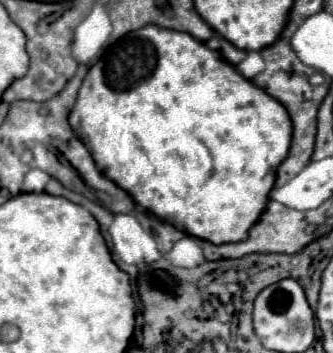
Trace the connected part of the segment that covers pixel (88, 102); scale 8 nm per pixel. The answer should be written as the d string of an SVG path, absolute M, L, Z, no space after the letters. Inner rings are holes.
M153 24L143 26L135 32L129 32L127 36L117 40L113 46L105 50L101 60L97 60L89 68L79 88L77 102L69 114L69 124L73 126L75 134L83 140L83 144L89 148L99 170L117 186L127 190L141 208L153 212L157 218L165 222L171 222L175 228L183 230L185 234L201 238L211 244L235 244L239 240L247 240L247 232L251 230L251 224L255 224L255 220L259 220L259 216L263 214L263 208L267 208L269 192L275 184L275 172L279 164L287 158L287 152L291 146L291 118L287 116L287 110L275 98L271 98L267 92L257 88L251 80L243 78L235 70L235 66L231 66L221 56L221 52L207 48L201 40L195 40L187 32L167 30Z

